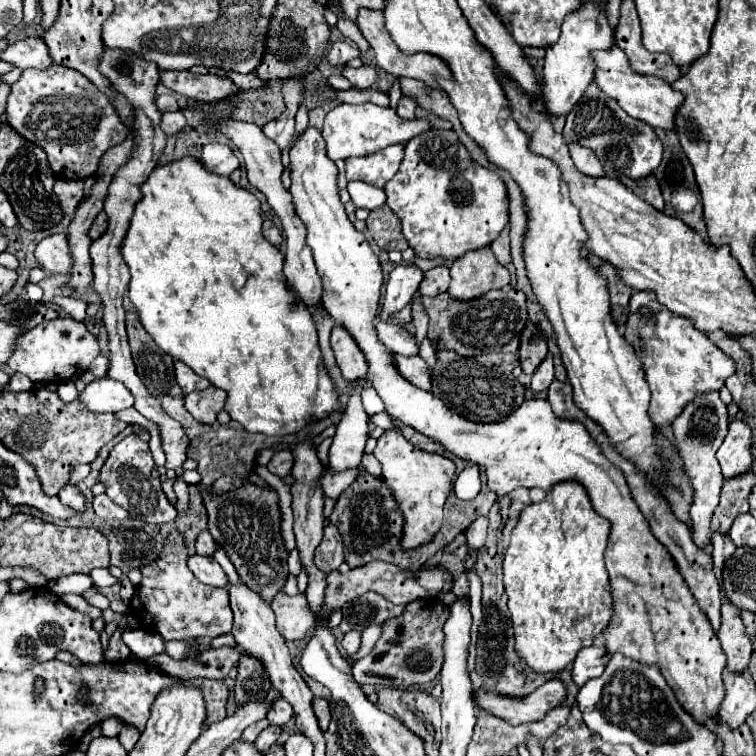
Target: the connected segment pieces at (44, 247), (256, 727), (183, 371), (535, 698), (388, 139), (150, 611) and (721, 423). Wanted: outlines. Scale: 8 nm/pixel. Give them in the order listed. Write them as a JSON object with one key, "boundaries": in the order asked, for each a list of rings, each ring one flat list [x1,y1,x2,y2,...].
{"boundaries":[[[50,235,42,239,36,247,36,259,40,261,42,269,70,277,72,253,70,253,66,235]],[[262,719,262,721,254,723,254,725,248,725,248,727,244,729,244,733,242,733,242,739,248,741,248,743,254,743,254,739,256,739,256,737,260,735,260,731,266,729,266,727,268,727,268,721,266,721,266,719]],[[174,361,174,375,176,375,176,381,178,381,178,385,182,387,184,393,192,393,192,391,198,391,198,389,206,389,210,385,208,379,196,375,182,361]],[[550,679,526,697,508,697,500,695,498,691,488,691,484,687,472,689,472,695,480,709,496,715,498,719,504,719,506,723,520,725,530,721,542,721,548,709,554,709,564,701,566,687,560,679]],[[372,103,366,105,336,105,324,119,322,127,322,137,328,147,328,157,332,161,338,159,348,159,348,157,364,157,372,155,388,145,396,143,406,143,408,139,424,133,430,129,428,119,400,119,392,107,378,107]],[[170,531,164,549,158,559,144,565,142,581,130,599,130,613,138,619,142,627,154,629,164,641,194,641,194,639,214,639,218,635,230,633,232,629,232,609,228,603,228,589,216,589,200,583,188,569,189,554,184,544,184,535]],[[718,391,700,393,700,395,696,395,696,399,692,399,692,403,688,403,688,407,684,407,680,417,674,419,672,429,674,429,674,439,676,439,674,447,678,449,680,457,684,459,686,471,694,485,694,503,690,507,690,517,692,517,692,525,694,525,692,539,698,547,708,547,710,539,712,539,710,519,718,505,718,495,720,495,722,483,724,483,724,477,722,477,722,471,720,471,720,465,716,459,716,451,722,445,726,431,728,431,726,403,720,399]]]}

